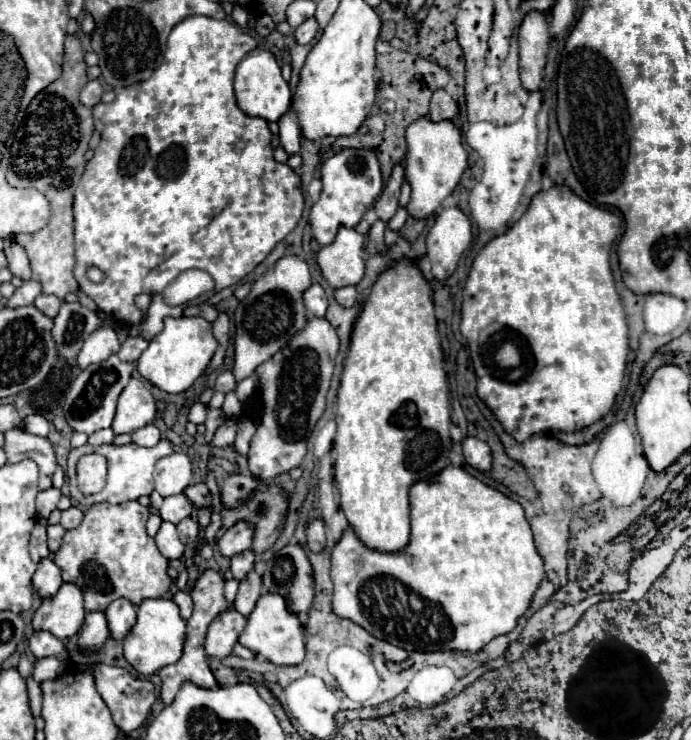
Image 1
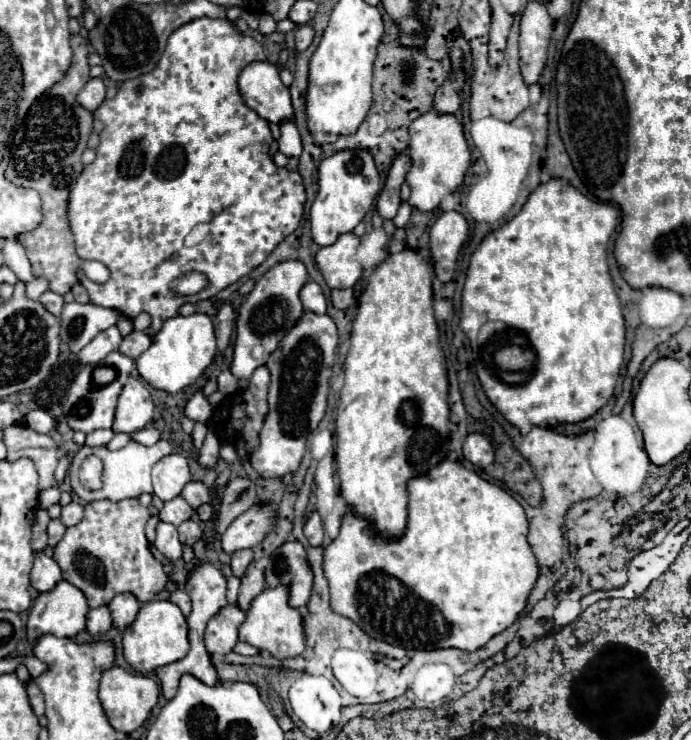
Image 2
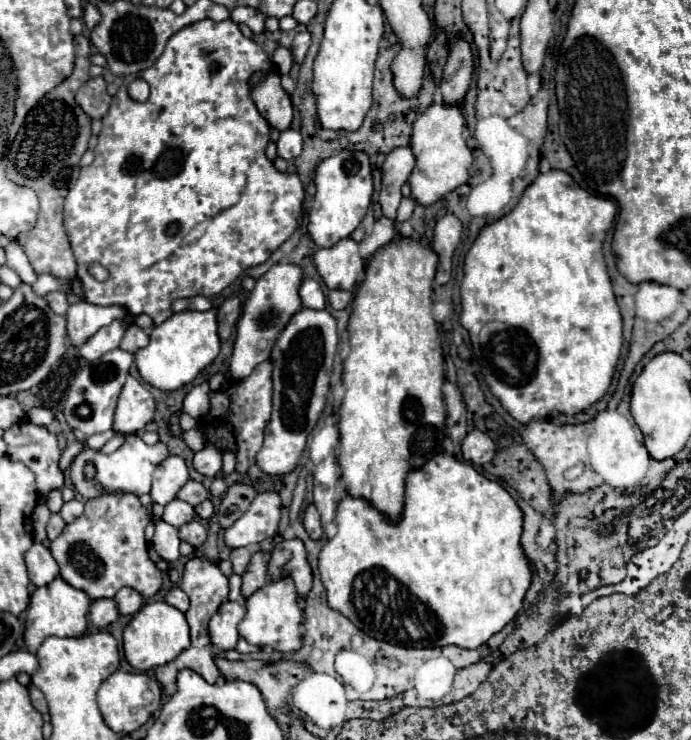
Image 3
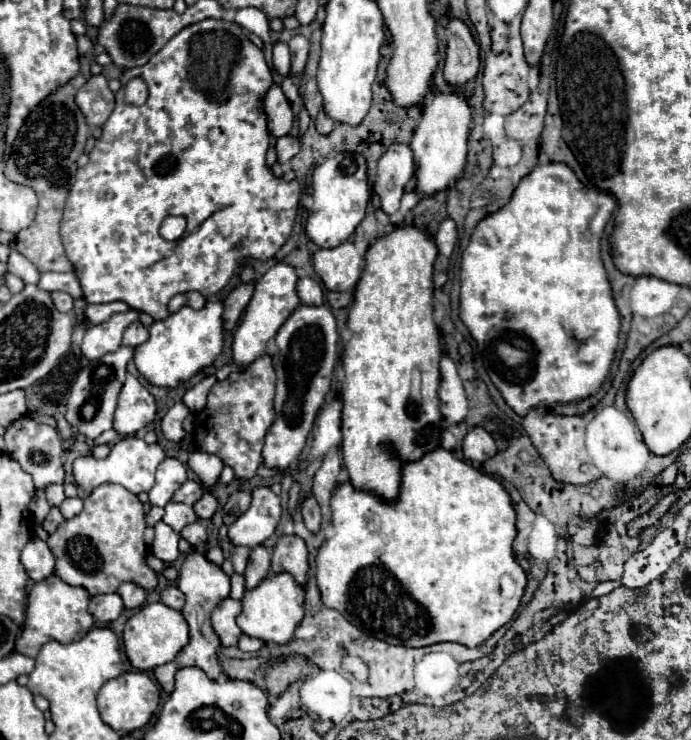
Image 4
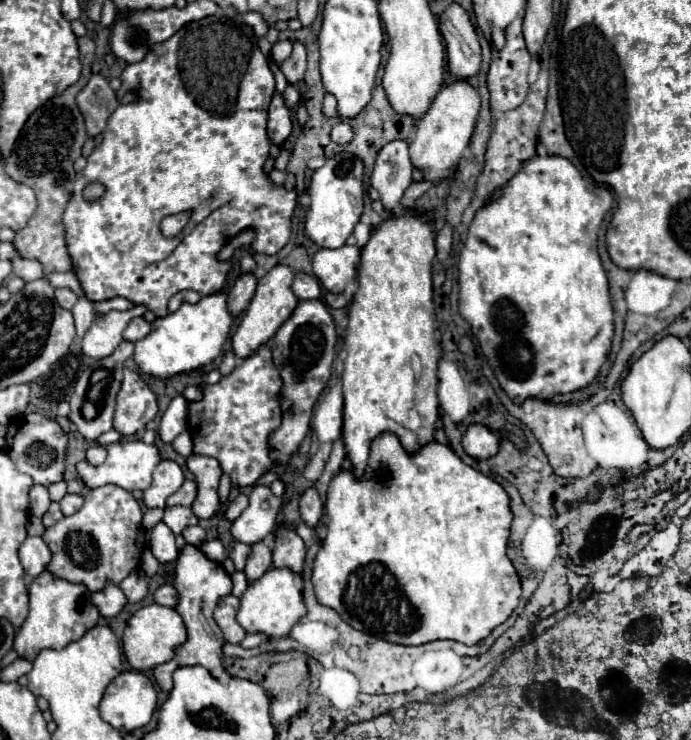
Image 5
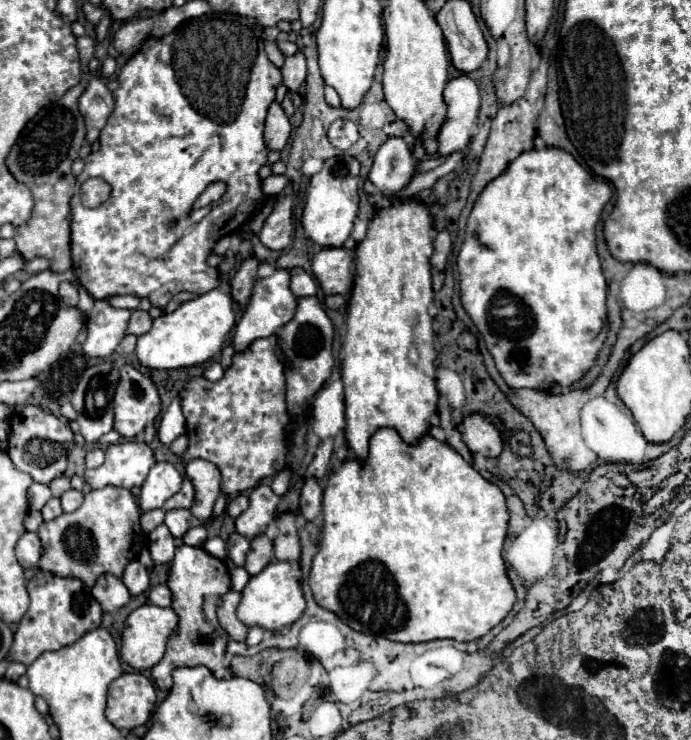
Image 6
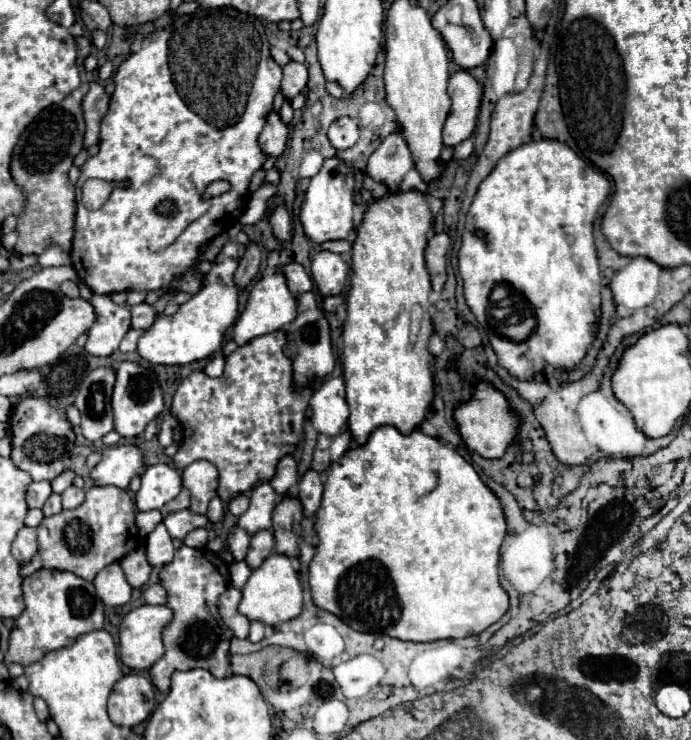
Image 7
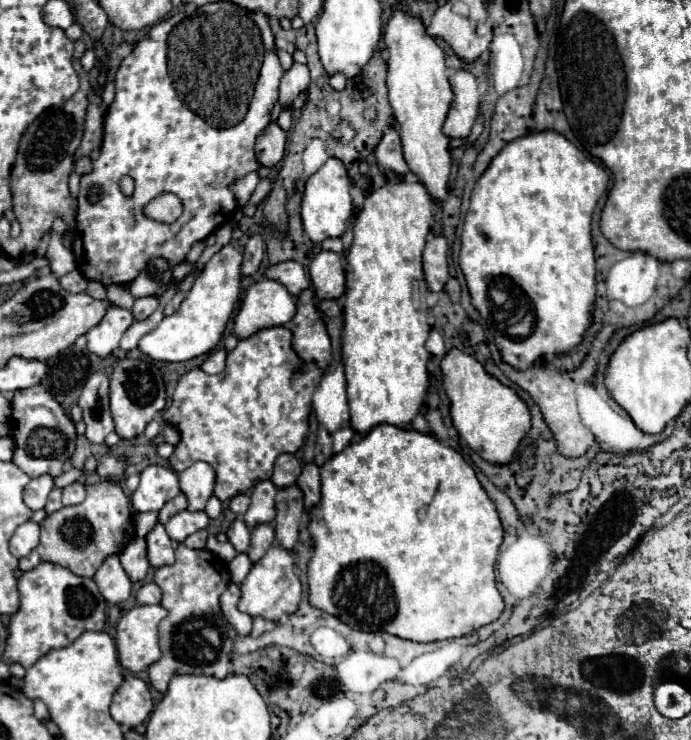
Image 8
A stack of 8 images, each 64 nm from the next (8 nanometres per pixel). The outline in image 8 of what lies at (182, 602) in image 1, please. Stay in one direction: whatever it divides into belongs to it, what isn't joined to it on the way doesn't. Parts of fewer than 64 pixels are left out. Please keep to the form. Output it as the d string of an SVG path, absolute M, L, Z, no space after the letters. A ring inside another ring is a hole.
M144 584L136 594L138 604L158 604L160 598L162 598L162 594L156 584Z

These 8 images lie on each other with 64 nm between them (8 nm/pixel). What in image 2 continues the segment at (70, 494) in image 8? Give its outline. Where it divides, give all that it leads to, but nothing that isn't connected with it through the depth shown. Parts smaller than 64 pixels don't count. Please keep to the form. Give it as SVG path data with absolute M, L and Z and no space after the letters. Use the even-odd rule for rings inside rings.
M70 502L68 506L62 508L62 516L60 516L60 520L64 522L64 526L74 526L74 524L78 524L78 522L82 520L82 516L84 516L84 508L82 508L82 504L78 504L78 502Z

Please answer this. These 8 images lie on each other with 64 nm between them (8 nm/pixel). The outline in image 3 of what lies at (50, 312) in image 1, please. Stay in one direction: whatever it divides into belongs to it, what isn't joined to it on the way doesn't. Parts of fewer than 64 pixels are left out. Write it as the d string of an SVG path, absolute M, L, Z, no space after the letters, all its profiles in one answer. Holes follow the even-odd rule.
M50 292L50 294L46 294L46 300L48 300L50 308L52 308L56 314L66 314L66 310L68 310L68 306L70 306L64 292Z

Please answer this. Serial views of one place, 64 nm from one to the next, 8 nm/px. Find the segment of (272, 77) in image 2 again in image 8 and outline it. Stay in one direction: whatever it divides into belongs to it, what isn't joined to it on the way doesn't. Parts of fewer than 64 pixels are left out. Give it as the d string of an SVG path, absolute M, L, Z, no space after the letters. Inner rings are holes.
M270 122L256 140L256 158L260 166L266 168L276 166L284 156L284 146L286 146L286 134L278 128L276 122Z

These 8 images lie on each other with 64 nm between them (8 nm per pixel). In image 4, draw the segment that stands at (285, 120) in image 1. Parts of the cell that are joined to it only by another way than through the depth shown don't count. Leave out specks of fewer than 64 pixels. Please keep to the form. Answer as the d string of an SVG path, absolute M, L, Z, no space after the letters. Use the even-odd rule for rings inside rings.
M282 136L276 142L276 154L278 154L278 162L286 164L292 156L296 156L300 150L300 138L294 136Z

